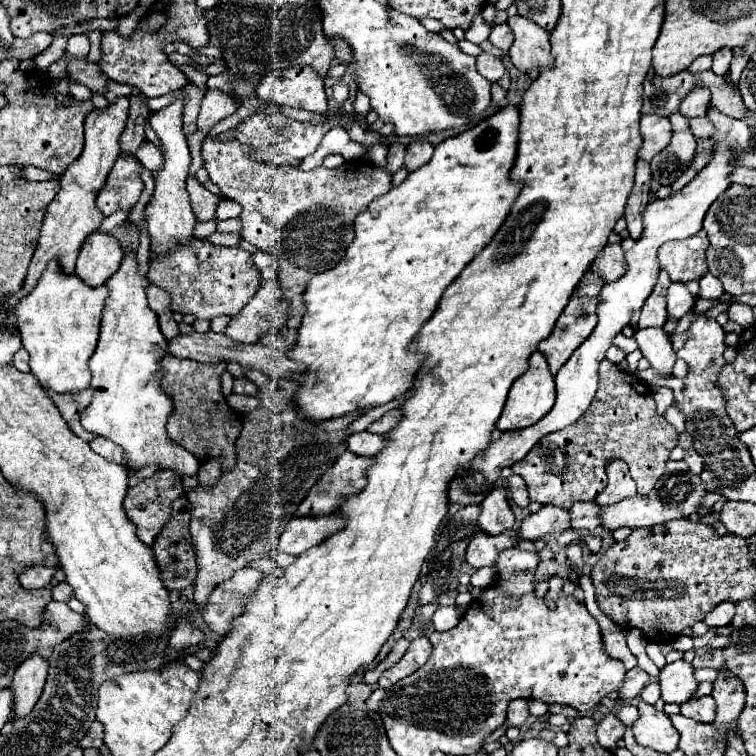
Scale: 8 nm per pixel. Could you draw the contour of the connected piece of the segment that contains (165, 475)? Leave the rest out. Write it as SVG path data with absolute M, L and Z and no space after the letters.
M157 471L153 473L153 477L141 481L139 485L135 487L129 487L127 489L127 495L123 499L123 507L125 507L125 513L127 517L135 523L137 527L137 537L145 543L145 545L151 545L153 539L159 535L161 527L167 523L169 519L169 513L171 513L171 503L181 497L183 493L183 485L177 483L177 475L173 471Z

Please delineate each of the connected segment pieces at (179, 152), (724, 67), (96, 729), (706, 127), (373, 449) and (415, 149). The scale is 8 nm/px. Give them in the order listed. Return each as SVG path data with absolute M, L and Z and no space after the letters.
M177 97L175 103L171 103L169 107L155 111L151 115L151 127L157 133L157 137L161 139L163 145L163 159L165 159L165 167L155 173L155 191L153 191L153 199L147 205L147 229L149 229L149 237L153 243L151 253L161 257L167 255L171 249L177 247L177 243L181 241L191 241L193 239L193 229L197 223L197 217L191 209L189 203L189 193L185 189L185 179L189 175L189 165L191 165L191 155L189 155L189 147L187 141L181 133L181 111L183 111L183 103L185 97Z
M721 49L713 53L713 71L717 75L725 75L729 71L729 63L731 63L731 49Z
M93 721L89 731L85 733L85 739L79 741L79 747L87 749L87 747L101 747L101 745L103 745L103 727L101 727L101 723Z
M691 117L689 119L689 125L691 125L691 133L697 139L703 139L703 137L713 135L713 125L709 125L709 119L705 119L705 117Z
M367 431L353 433L347 439L347 451L363 457L373 457L377 451L381 451L381 443L385 443L383 435L373 435Z
M413 141L407 149L405 149L405 163L403 167L411 173L415 169L419 169L421 165L425 165L433 155L433 145L431 143L421 143L421 141Z

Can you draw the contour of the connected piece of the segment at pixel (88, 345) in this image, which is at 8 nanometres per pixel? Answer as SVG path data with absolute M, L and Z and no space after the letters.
M53 261L43 271L35 291L21 299L15 309L19 333L23 347L31 357L31 373L37 377L41 387L47 387L55 393L77 393L89 387L91 375L87 361L97 347L99 323L107 297L109 291L105 285L99 289L89 289L89 285L81 283L77 275L59 273L57 263Z

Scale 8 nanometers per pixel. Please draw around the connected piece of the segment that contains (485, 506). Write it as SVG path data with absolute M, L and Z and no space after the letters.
M503 487L493 489L483 501L481 501L481 515L477 519L477 525L487 531L489 535L497 535L505 529L511 529L515 523L513 511L507 503L507 491Z

